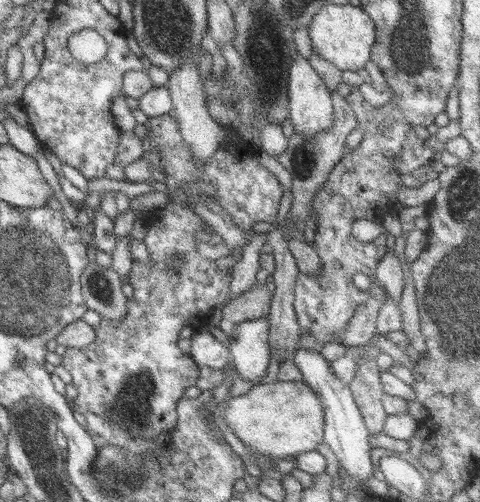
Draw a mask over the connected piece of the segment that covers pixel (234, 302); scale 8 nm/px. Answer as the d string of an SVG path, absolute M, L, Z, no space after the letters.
M266 283L249 287L247 291L229 299L223 309L221 316L229 320L231 324L237 325L249 319L259 319L265 317L270 305L270 293Z

